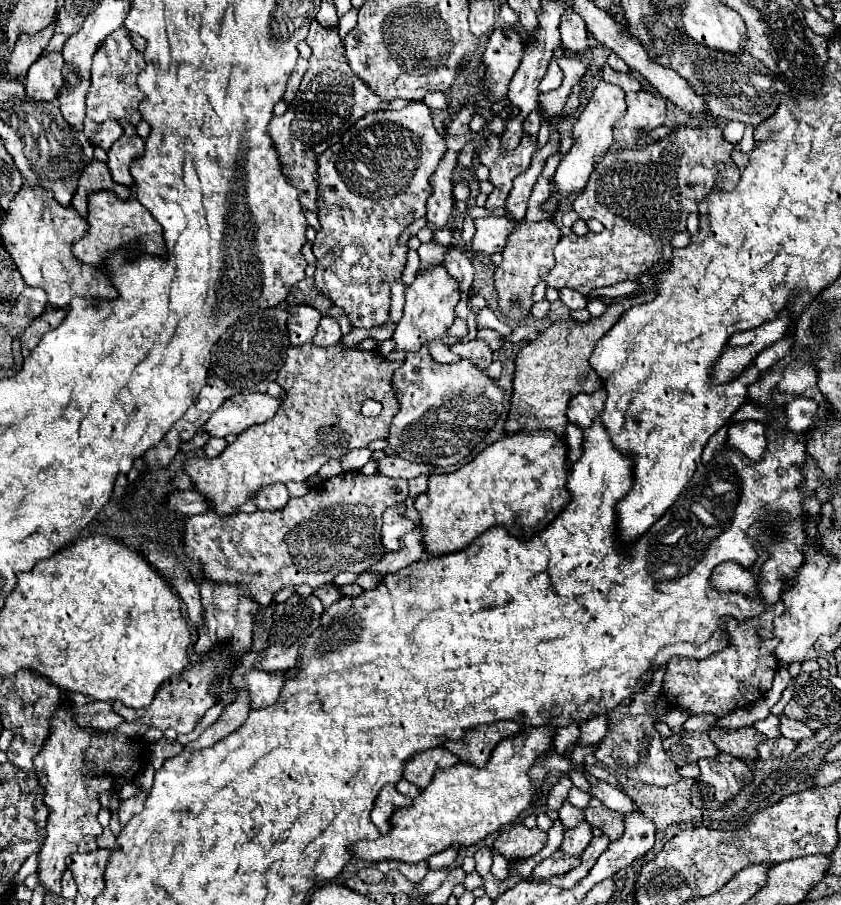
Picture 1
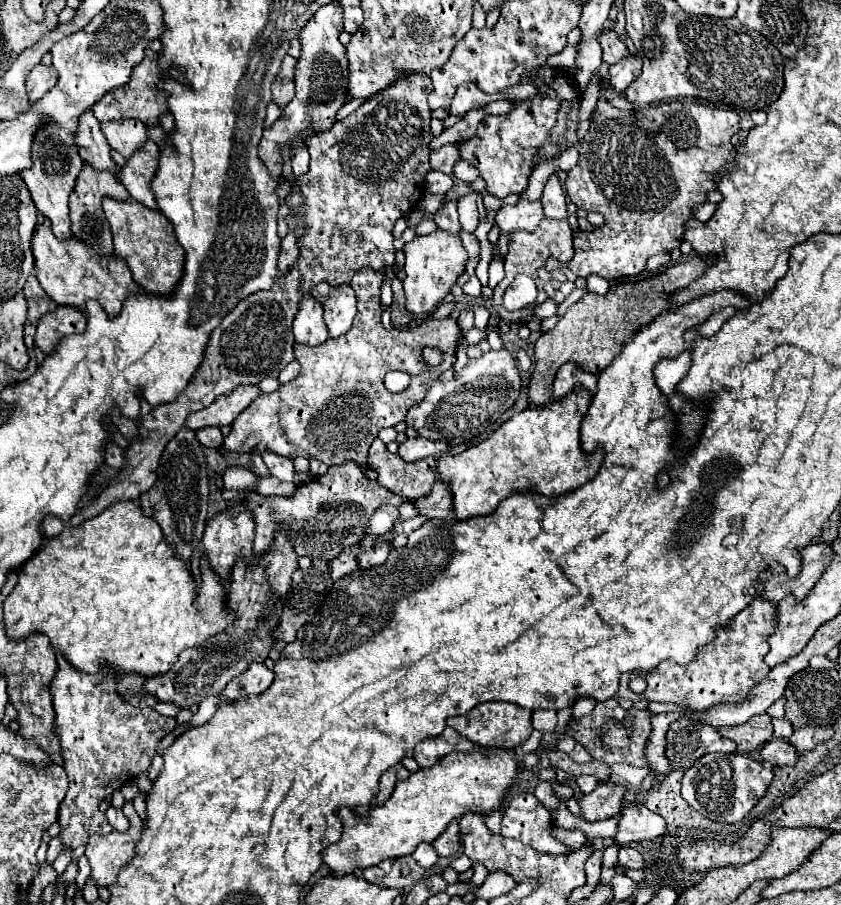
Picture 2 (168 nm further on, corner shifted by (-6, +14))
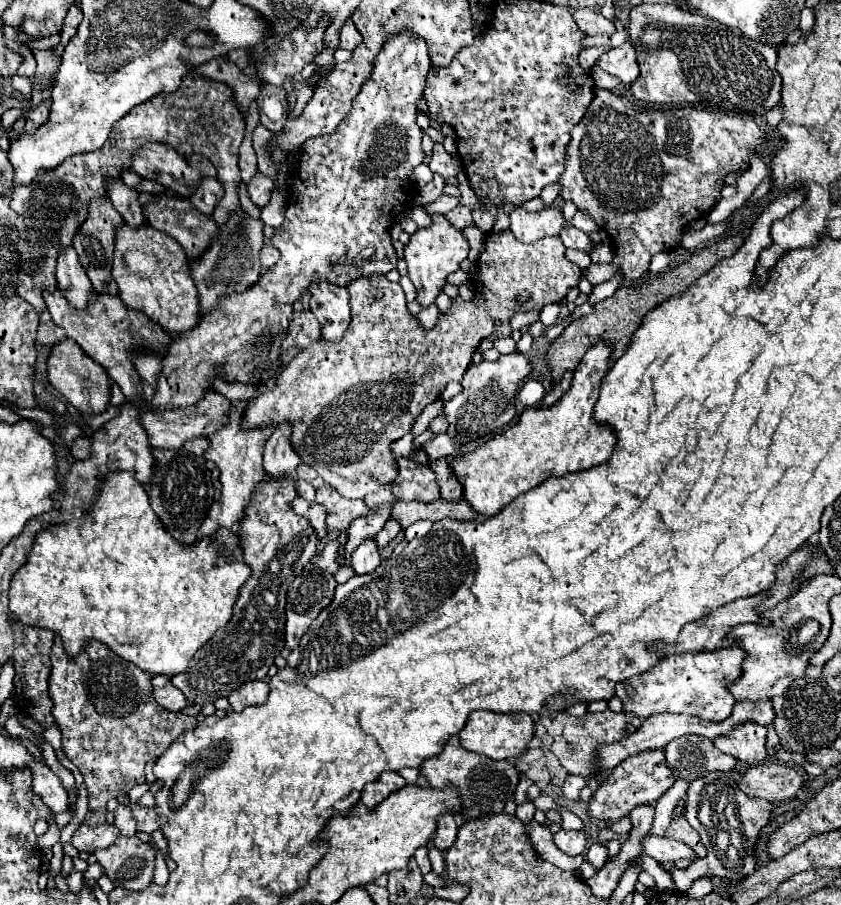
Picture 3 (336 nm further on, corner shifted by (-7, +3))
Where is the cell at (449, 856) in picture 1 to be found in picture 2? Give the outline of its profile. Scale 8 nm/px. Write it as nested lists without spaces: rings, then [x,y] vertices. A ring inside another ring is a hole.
[[[451,822],[451,826],[447,826],[445,834],[441,834],[441,838],[437,838],[437,840],[433,842],[433,848],[437,850],[439,856],[449,856],[449,858],[461,856],[463,850],[461,850],[459,822]]]

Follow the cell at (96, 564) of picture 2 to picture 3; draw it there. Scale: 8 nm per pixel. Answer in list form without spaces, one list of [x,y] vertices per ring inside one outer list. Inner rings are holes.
[[[114,471],[102,479],[98,497],[80,519],[50,525],[36,535],[26,563],[10,583],[10,613],[18,621],[60,633],[68,655],[78,655],[96,637],[120,657],[134,661],[140,669],[152,675],[174,677],[230,621],[238,589],[250,573],[250,567],[242,559],[240,537],[234,531],[218,529],[212,539],[202,537],[192,545],[184,545],[166,531],[152,511],[144,487],[128,471]]]

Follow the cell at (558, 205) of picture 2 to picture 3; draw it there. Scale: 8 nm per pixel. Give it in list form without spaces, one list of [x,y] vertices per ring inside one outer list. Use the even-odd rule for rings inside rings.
[[[572,225],[566,227],[566,233],[560,233],[560,239],[562,239],[562,243],[564,243],[566,247],[580,249],[580,251],[586,251],[586,253],[590,253],[592,247],[594,247],[594,243],[590,241],[590,237],[588,237],[586,233],[582,233],[580,229],[572,227]]]

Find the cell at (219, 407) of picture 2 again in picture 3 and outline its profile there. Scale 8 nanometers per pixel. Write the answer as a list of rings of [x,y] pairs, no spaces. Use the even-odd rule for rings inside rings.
[[[210,391],[196,405],[190,405],[190,407],[180,407],[180,409],[162,411],[162,413],[146,411],[140,415],[140,425],[146,431],[150,445],[154,449],[180,449],[184,441],[192,437],[206,437],[206,433],[214,433],[214,429],[218,429],[218,425],[226,421],[226,401],[228,399],[224,395]]]

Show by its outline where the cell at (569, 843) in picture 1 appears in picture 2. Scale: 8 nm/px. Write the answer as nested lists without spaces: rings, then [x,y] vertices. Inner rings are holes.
[[[599,784],[591,794],[579,800],[581,818],[587,822],[613,818],[615,814],[619,814],[623,798],[625,798],[625,788],[615,784]]]

